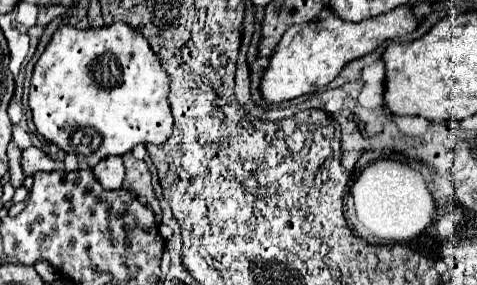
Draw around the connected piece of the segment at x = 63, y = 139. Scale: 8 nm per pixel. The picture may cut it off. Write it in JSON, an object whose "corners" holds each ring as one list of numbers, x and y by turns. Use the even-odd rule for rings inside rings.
{"corners":[[122,21,100,29,78,31,70,25,60,27,46,51,38,59,30,87,32,121,38,133,56,143,66,153,78,157,80,165,94,167,98,161,110,155,124,155,138,143,162,145,172,135,172,111,168,103,168,73,160,65,160,59,150,49,148,41]]}

